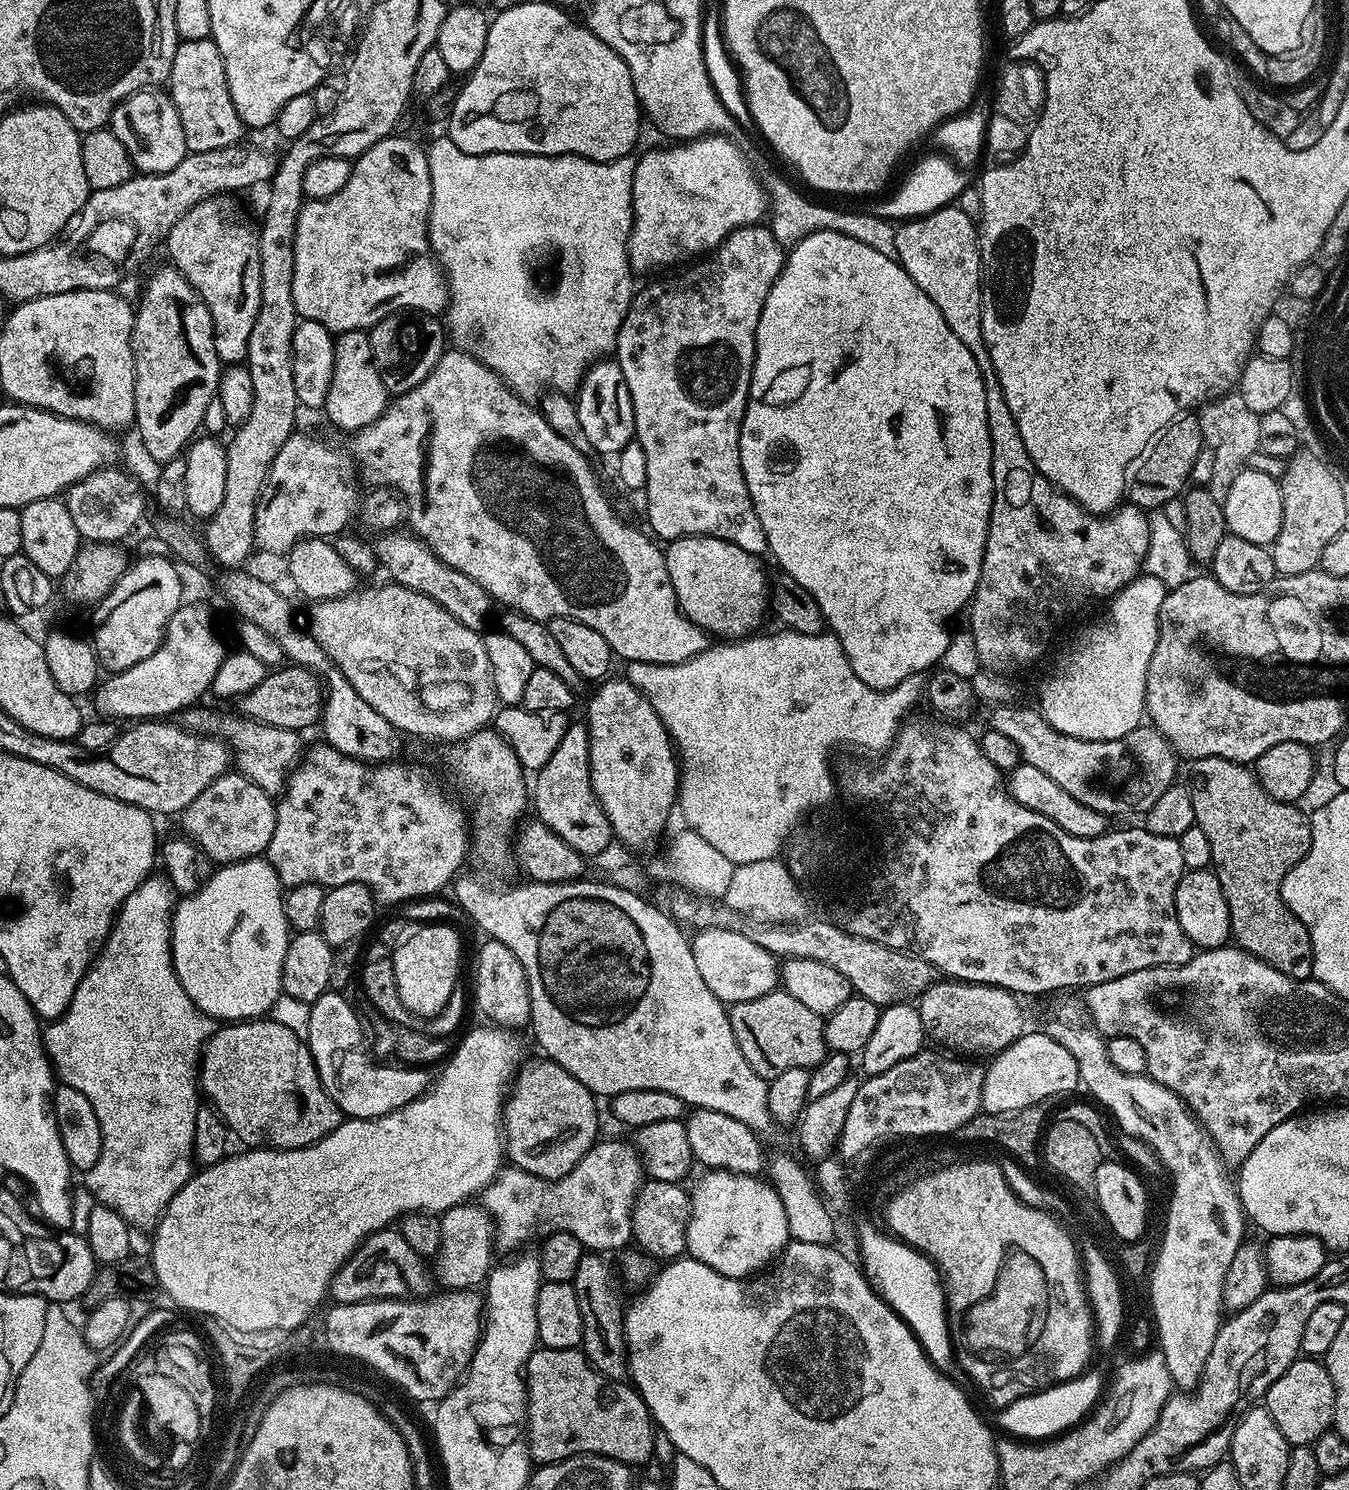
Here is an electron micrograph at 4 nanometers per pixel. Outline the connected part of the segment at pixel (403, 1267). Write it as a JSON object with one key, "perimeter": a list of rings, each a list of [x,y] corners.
{"perimeter":[[[389,1226],[370,1234],[358,1250],[334,1274],[330,1296],[337,1304],[357,1304],[363,1300],[394,1300],[411,1294],[424,1298],[433,1291],[434,1276],[424,1269],[425,1261],[402,1238],[395,1227]]]}

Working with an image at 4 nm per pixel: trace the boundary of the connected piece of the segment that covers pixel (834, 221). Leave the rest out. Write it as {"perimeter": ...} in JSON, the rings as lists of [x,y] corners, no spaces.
{"perimeter":[[[764,176],[762,180],[765,193],[770,201],[770,227],[774,238],[781,246],[791,246],[810,234],[819,232],[837,232],[863,242],[878,254],[886,254],[886,258],[896,259],[898,242],[896,241],[897,225],[893,221],[877,216],[875,211],[847,212],[844,208],[827,208],[824,204],[815,204],[807,200],[796,188],[791,188],[780,176]]]}

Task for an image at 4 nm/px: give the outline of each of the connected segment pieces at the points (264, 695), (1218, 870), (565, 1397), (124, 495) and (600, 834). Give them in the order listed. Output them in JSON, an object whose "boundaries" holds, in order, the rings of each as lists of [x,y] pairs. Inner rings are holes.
{"boundaries":[[[[299,666],[277,667],[275,670],[269,671],[266,678],[262,678],[262,682],[258,682],[258,686],[254,686],[254,690],[250,690],[250,694],[239,697],[238,708],[239,715],[245,720],[257,720],[266,726],[278,726],[282,730],[294,730],[300,732],[308,728],[312,723],[321,719],[324,710],[324,689],[322,680],[317,673],[310,671],[308,668]]],[[[1207,756],[1191,761],[1190,767],[1195,827],[1200,828],[1210,841],[1211,867],[1222,882],[1222,894],[1226,894],[1226,906],[1230,910],[1232,927],[1231,939],[1235,947],[1274,966],[1274,970],[1282,970],[1282,974],[1290,978],[1309,979],[1312,976],[1312,943],[1308,927],[1288,909],[1280,889],[1288,871],[1310,850],[1312,821],[1309,813],[1304,813],[1296,804],[1278,802],[1270,798],[1255,771],[1247,764]]],[[[537,1347],[528,1359],[526,1393],[526,1447],[537,1465],[556,1464],[560,1460],[585,1454],[609,1456],[610,1459],[629,1466],[644,1464],[648,1459],[653,1459],[658,1432],[652,1415],[648,1413],[646,1402],[631,1383],[611,1380],[597,1372],[580,1348],[554,1350]]],[[[105,466],[77,484],[71,484],[63,502],[70,510],[70,518],[74,518],[74,526],[78,526],[81,541],[94,544],[123,541],[123,536],[135,530],[144,512],[144,492],[139,482],[119,472],[116,466]]],[[[569,723],[566,734],[562,734],[562,742],[558,742],[558,750],[550,754],[550,762],[539,768],[535,776],[536,785],[533,783],[530,788],[535,819],[554,830],[554,834],[558,834],[558,838],[562,838],[566,846],[574,846],[578,854],[592,858],[614,844],[610,820],[606,818],[590,782],[590,738],[587,723]]]]}

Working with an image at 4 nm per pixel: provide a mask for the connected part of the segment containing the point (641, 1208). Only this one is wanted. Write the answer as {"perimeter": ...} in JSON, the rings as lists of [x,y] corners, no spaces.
{"perimeter":[[[651,1178],[640,1185],[632,1203],[632,1239],[635,1247],[653,1261],[671,1262],[686,1252],[686,1226],[692,1215],[690,1192],[680,1182],[662,1182]]]}

